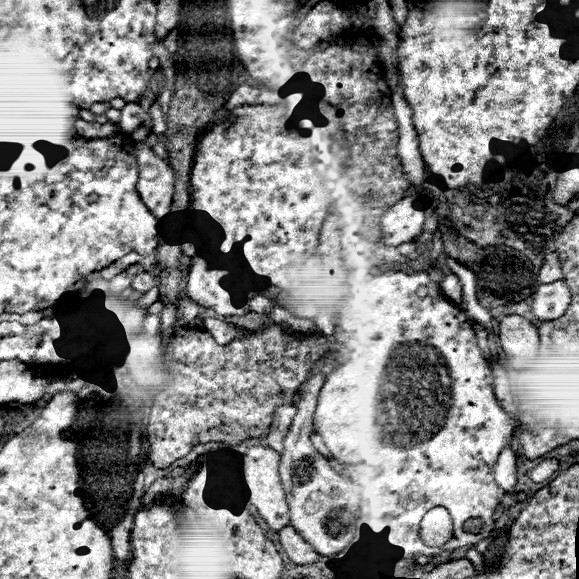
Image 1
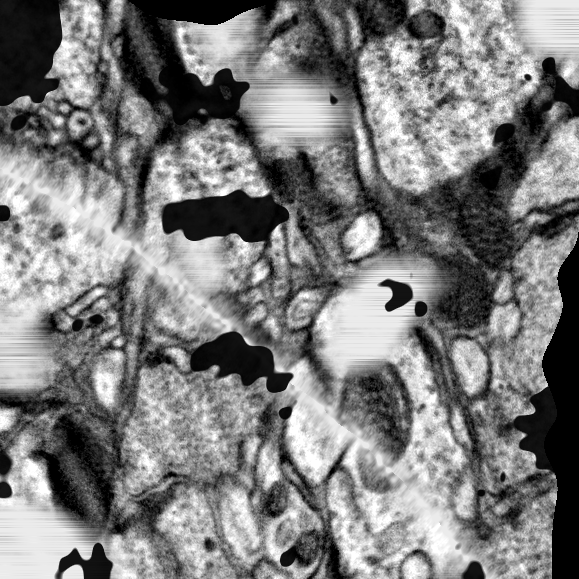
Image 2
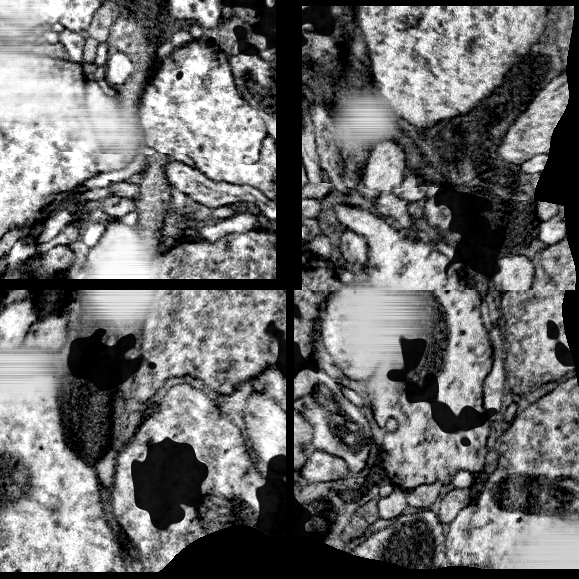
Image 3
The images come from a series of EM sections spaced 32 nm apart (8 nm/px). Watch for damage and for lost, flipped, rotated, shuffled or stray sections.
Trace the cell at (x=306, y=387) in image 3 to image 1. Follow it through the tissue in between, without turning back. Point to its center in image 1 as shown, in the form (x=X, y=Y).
(x=323, y=506)

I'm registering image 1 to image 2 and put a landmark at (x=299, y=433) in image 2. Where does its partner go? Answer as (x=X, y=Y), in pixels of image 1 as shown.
(x=333, y=412)

